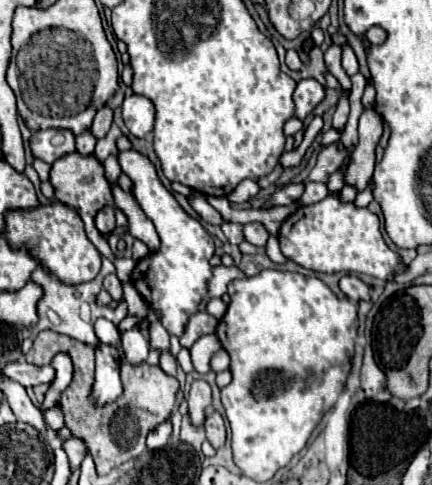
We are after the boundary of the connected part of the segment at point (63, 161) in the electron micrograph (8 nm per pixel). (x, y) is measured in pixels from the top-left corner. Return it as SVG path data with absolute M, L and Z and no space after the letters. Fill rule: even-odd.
M72 152L72 154L66 154L62 156L60 160L56 160L52 164L52 170L50 170L50 182L56 190L56 198L60 198L60 202L68 202L68 206L72 206L80 218L84 220L84 226L86 226L86 234L88 238L94 242L94 246L98 248L98 252L106 258L114 258L108 242L102 238L102 234L96 230L94 226L94 216L100 208L104 206L112 206L114 200L112 200L112 192L110 192L110 184L104 176L104 164L94 156L82 156L78 152Z

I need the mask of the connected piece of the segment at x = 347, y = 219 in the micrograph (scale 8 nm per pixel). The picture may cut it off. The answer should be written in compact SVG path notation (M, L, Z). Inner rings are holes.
M328 194L324 200L312 204L312 206L300 206L290 218L286 218L278 232L282 254L288 260L294 260L302 268L314 270L314 272L358 272L358 274L370 274L380 280L392 280L396 274L406 272L406 264L402 262L400 254L390 250L388 244L382 238L380 232L380 218L372 214L368 208L356 208L354 202L342 202L338 194Z

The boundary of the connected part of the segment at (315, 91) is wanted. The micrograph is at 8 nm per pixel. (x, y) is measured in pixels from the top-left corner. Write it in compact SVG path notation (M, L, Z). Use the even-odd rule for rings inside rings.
M300 80L294 90L294 104L296 104L296 118L304 120L324 98L324 86L320 86L316 80Z

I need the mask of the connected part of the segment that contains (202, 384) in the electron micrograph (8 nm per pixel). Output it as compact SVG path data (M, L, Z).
M194 380L188 396L188 414L192 424L202 424L206 418L206 406L210 406L212 390L206 380Z

